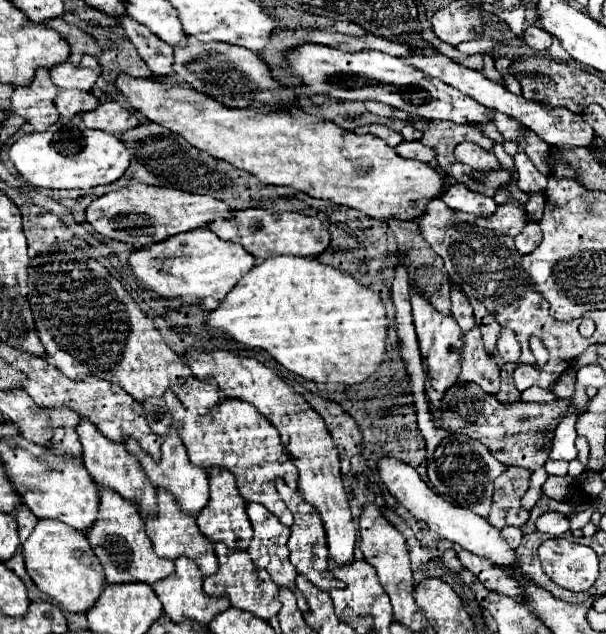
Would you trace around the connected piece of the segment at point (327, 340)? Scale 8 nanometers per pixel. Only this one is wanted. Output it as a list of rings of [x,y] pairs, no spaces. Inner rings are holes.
[[[274,256],[254,266],[234,286],[224,302],[210,312],[208,326],[228,332],[236,342],[266,350],[284,368],[306,380],[354,386],[368,380],[384,362],[390,322],[380,296],[362,286],[352,274],[326,266],[316,258]]]

